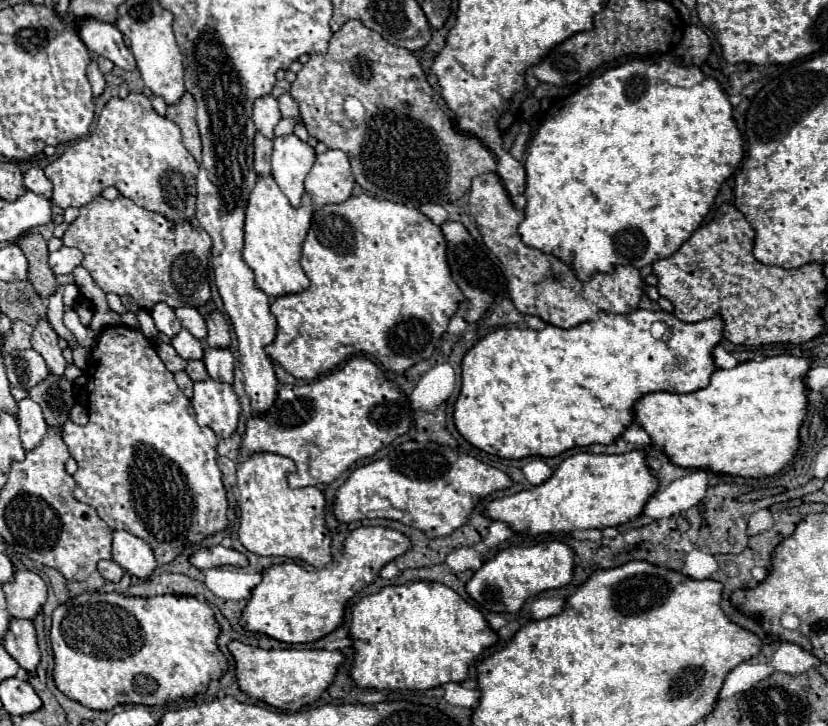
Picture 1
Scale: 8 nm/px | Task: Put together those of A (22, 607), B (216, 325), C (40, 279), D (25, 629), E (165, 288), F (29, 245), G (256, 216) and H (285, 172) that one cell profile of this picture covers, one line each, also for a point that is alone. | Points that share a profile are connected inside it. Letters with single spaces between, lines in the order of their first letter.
A
B
C F
D
E
G
H

